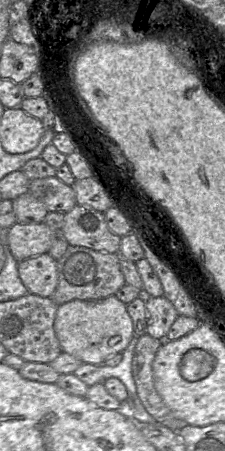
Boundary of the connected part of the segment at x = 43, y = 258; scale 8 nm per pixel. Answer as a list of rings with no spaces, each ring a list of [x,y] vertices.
[[[48,253],[18,263],[18,274],[28,292],[51,297],[58,284],[57,261]]]

